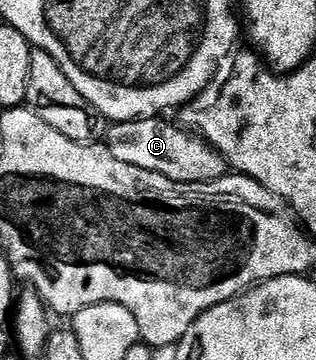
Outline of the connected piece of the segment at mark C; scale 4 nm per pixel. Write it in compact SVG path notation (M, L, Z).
M168 118L113 123L106 133L106 147L118 162L127 162L129 166L162 174L179 184L211 185L211 180L226 172L224 158L207 140L184 128L171 124Z

